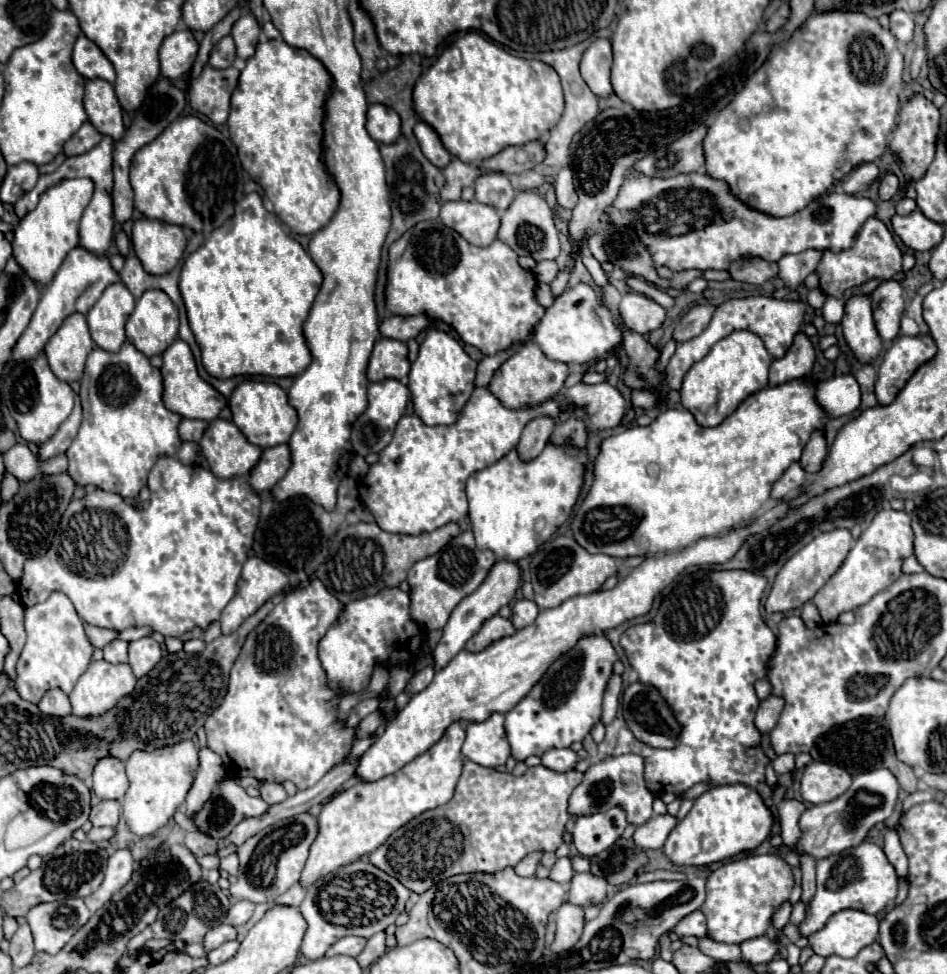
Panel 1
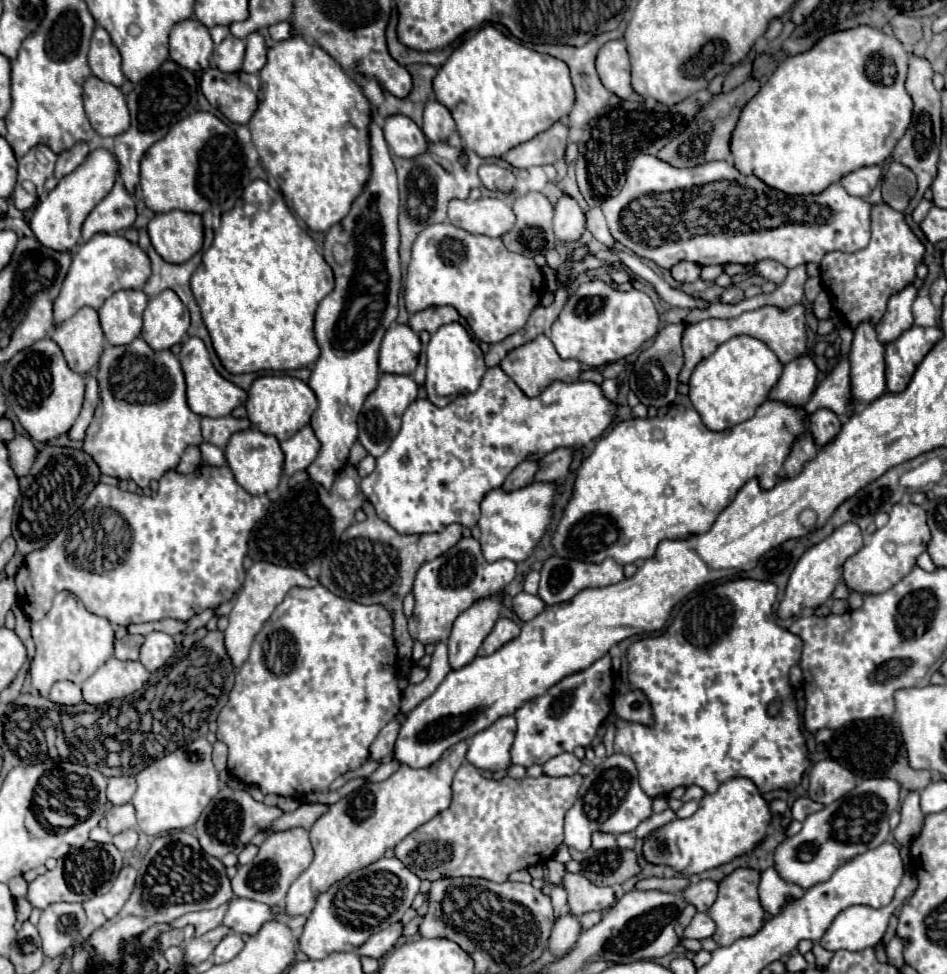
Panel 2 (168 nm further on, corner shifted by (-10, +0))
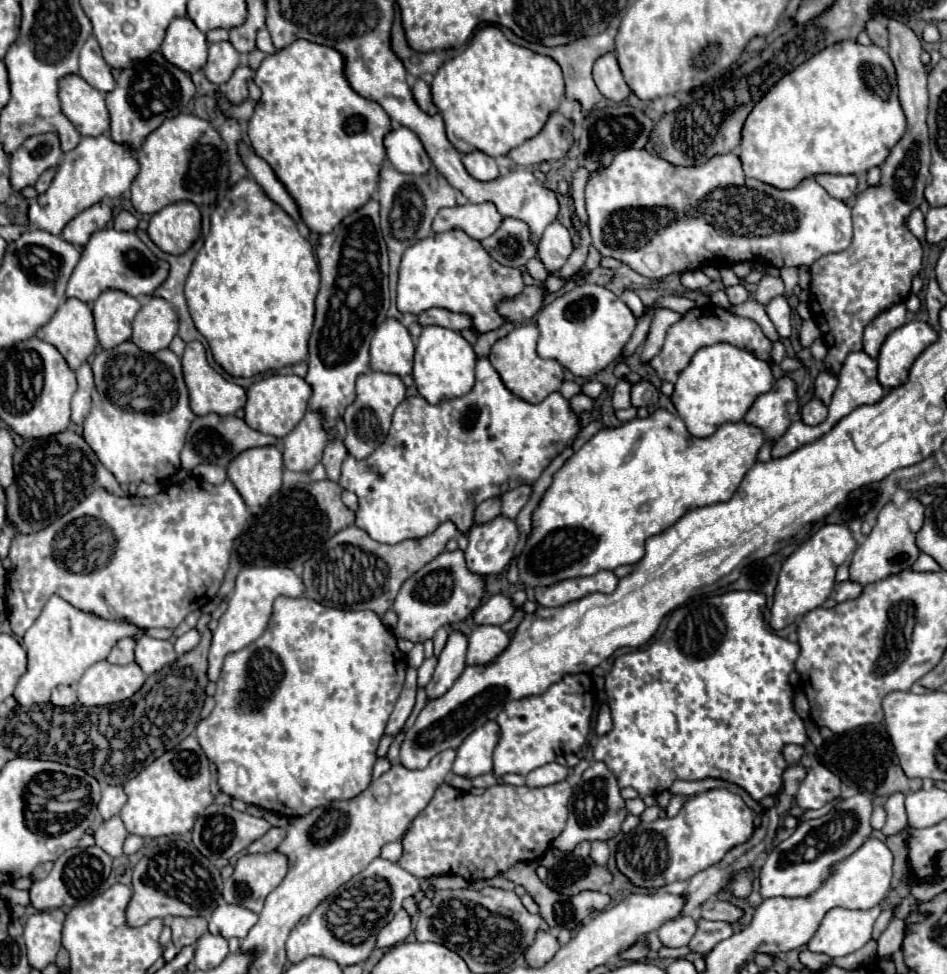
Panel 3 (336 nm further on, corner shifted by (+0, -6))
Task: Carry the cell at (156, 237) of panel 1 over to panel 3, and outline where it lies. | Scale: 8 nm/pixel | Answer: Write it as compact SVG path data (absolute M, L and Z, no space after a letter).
M180 201L152 215L148 225L150 239L166 253L184 253L200 235L200 209L196 203Z

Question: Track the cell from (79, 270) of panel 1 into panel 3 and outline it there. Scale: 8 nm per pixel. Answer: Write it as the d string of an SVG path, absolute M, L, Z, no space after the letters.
M96 231L96 235L92 235L86 243L86 247L82 247L82 259L78 261L68 281L66 297L76 297L90 305L106 289L120 289L132 297L152 295L156 287L164 283L168 271L168 263L154 257L154 253L140 241L140 237L134 231Z

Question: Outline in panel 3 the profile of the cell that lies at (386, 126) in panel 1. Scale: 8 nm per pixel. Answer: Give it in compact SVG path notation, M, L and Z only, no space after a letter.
M398 127L386 135L386 151L388 161L400 171L408 175L426 175L432 167L430 157L426 155L418 135L406 127Z

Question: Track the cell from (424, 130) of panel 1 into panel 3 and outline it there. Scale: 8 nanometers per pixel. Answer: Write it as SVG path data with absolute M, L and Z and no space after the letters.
M416 79L414 85L412 85L412 93L414 93L414 99L416 103L420 105L422 111L434 115L438 113L438 107L432 103L432 95L430 95L430 85L424 81L424 79Z

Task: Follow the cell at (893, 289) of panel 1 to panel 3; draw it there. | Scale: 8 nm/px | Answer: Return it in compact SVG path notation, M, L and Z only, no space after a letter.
M898 303L894 307L890 307L888 311L880 313L864 331L864 351L876 359L880 353L880 347L886 339L886 335L898 327L902 327L906 323L906 307L904 303Z

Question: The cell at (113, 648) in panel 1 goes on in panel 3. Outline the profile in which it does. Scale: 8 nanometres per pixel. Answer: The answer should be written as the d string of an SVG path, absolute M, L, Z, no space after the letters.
M122 639L122 641L118 641L114 645L114 649L110 651L108 661L110 663L118 663L118 665L132 663L134 661L134 645L136 645L134 639Z

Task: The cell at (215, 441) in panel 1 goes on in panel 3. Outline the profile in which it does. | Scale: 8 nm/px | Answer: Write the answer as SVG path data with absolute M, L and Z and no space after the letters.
M256 447L240 453L228 465L228 479L248 507L258 507L280 491L282 469L282 451L278 447Z

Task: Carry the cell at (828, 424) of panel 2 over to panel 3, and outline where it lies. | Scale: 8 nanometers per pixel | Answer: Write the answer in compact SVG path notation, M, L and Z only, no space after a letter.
M810 399L804 407L802 407L802 411L800 411L800 415L802 415L802 421L804 423L808 423L808 425L818 425L818 423L822 423L824 419L826 419L826 405L824 403L820 403L820 399Z

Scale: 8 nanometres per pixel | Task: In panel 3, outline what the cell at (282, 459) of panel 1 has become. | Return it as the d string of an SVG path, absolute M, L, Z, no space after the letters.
M308 411L304 419L282 439L284 467L290 471L310 471L322 459L328 443L324 417L320 411Z

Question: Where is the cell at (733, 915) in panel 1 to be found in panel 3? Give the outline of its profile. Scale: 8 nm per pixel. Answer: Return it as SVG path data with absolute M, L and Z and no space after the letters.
M698 921L696 935L690 939L688 947L696 953L710 953L720 941L732 935L732 925L724 921Z

